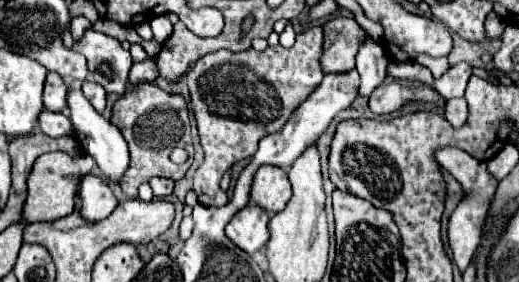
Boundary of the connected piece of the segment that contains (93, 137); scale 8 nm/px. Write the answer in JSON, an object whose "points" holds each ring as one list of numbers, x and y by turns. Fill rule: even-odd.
{"points":[[79,89,69,91,67,105,69,105,69,119,71,119,73,127,89,139,89,155,95,157,99,169,103,171,103,177,109,183,119,183,129,167,129,149,127,149,127,141,123,139,121,131,115,125,111,125,107,119,103,119,103,115,99,115,91,105,87,105,87,99,83,97,83,93]]}

